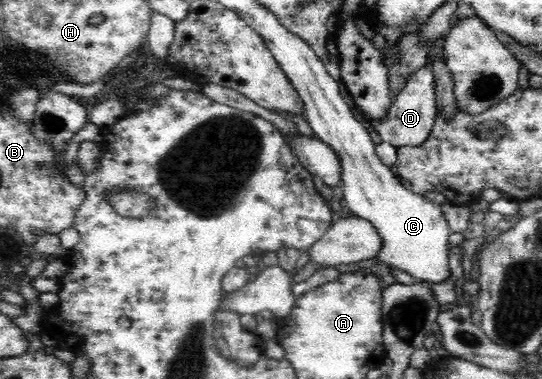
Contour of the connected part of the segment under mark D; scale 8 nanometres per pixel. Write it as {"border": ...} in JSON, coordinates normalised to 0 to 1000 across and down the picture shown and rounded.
{"border":[[[775,177],[775,185],[753,208],[740,245],[725,261],[723,280],[716,282],[716,301],[703,317],[679,319],[707,375],[716,375],[732,393],[742,385],[775,383],[790,367],[808,298],[801,214],[803,201],[793,177]]]}

